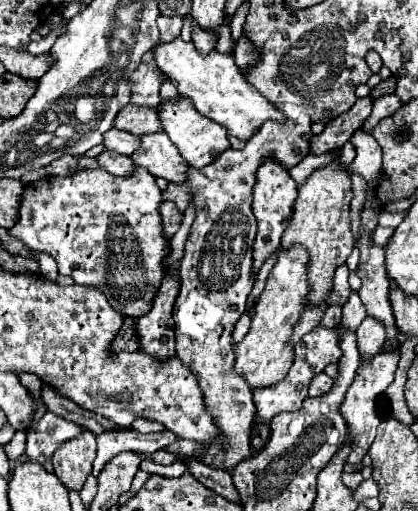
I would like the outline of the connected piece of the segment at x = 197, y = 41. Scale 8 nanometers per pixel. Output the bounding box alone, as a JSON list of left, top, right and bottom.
[192,19,218,55]

